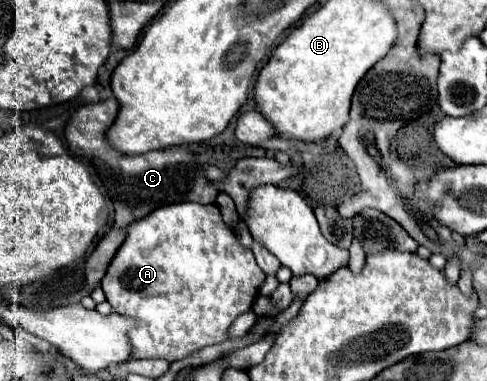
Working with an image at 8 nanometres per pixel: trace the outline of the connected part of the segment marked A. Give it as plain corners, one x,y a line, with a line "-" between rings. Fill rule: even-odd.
176,203
160,207
126,227
126,241
102,279
102,291
116,313
136,321
128,333
132,359
166,359
174,363
202,347
226,341
234,319
252,309
264,279
266,273
258,269
252,251
240,245
232,227
222,221
216,205

